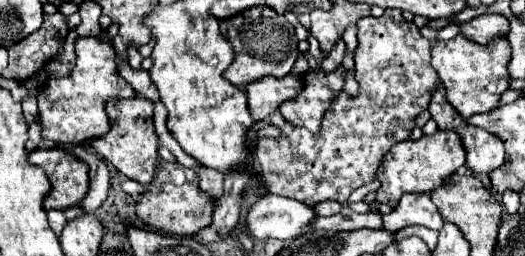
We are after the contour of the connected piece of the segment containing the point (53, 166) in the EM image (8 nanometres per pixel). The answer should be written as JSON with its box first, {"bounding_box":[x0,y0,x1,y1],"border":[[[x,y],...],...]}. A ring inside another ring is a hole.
{"bounding_box":[28,150,88,212],"border":[[[34,150],[28,160],[30,164],[40,166],[52,184],[52,190],[44,200],[46,210],[64,212],[66,208],[80,204],[88,194],[88,166],[64,150]]]}

